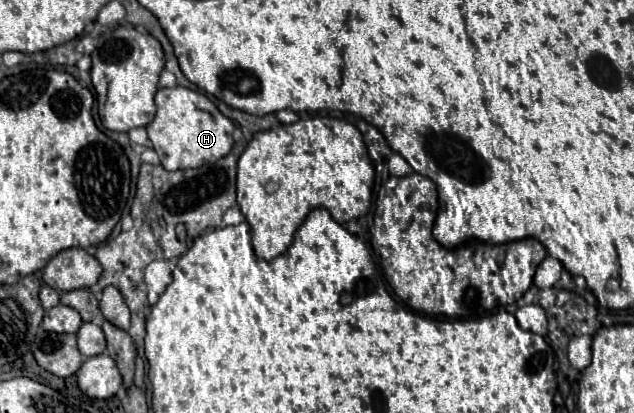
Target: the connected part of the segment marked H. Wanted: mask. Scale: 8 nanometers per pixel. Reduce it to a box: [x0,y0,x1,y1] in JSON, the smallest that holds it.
[147,87,235,171]

